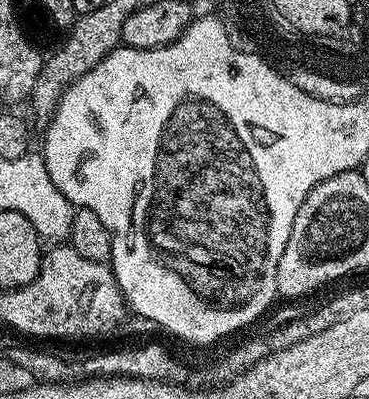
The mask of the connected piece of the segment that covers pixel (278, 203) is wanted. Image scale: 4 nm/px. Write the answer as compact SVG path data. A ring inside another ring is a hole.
M200 18L192 22L168 46L152 50L136 50L119 46L108 53L88 74L84 74L66 87L66 93L58 100L58 106L46 128L46 141L40 155L48 166L52 182L64 194L64 198L75 209L87 208L104 222L112 238L112 254L109 265L122 291L129 311L154 324L166 332L187 340L190 344L217 345L235 334L241 333L253 320L258 320L270 308L278 296L276 266L288 234L292 234L292 222L308 194L320 182L340 174L338 169L338 138L336 134L336 106L333 98L317 100L304 94L295 83L277 67L273 68L261 55L246 55L233 48L228 34L223 34L212 21Z

